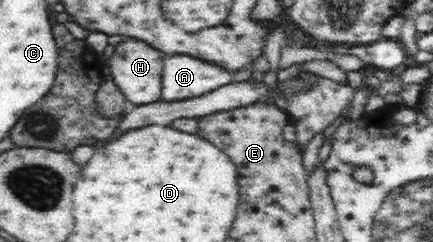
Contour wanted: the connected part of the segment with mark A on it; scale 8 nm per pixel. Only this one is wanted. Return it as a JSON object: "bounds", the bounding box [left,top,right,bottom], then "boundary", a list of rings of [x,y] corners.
{"bounds":[161,55,234,102],"boundary":[[[188,55],[164,56],[162,69],[161,100],[173,102],[173,100],[185,100],[185,98],[201,97],[203,94],[213,92],[219,87],[232,83],[234,75],[223,73],[223,70],[215,69],[215,66],[207,66],[207,61]]]}

